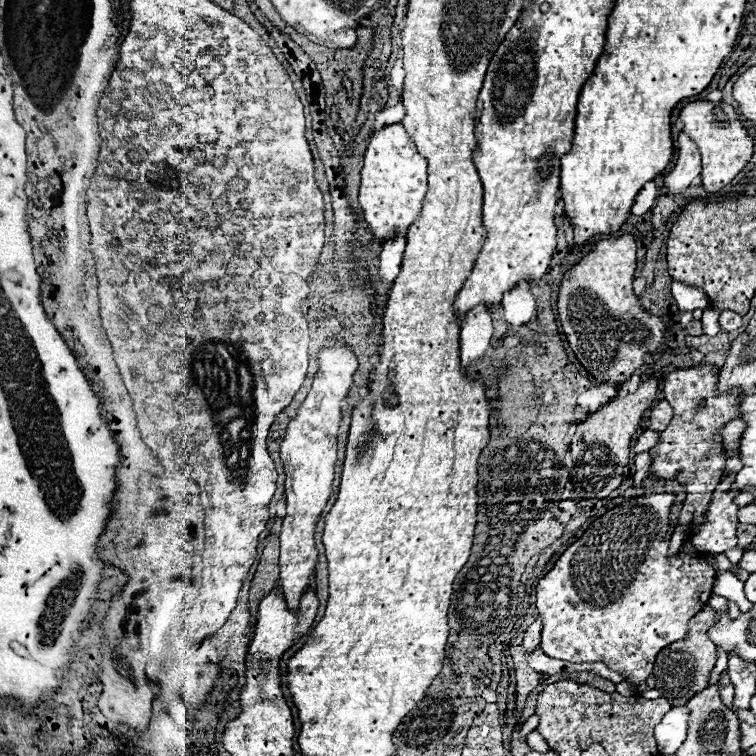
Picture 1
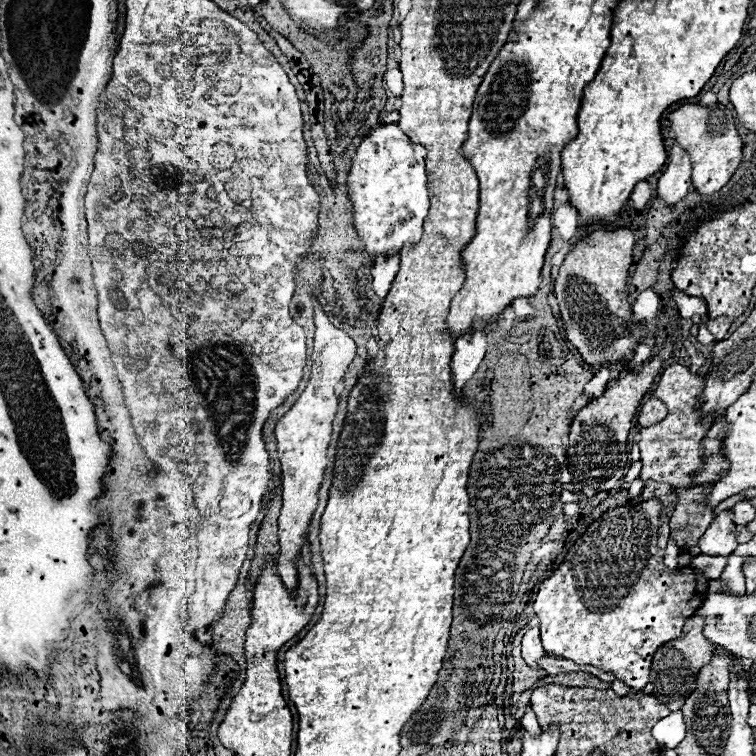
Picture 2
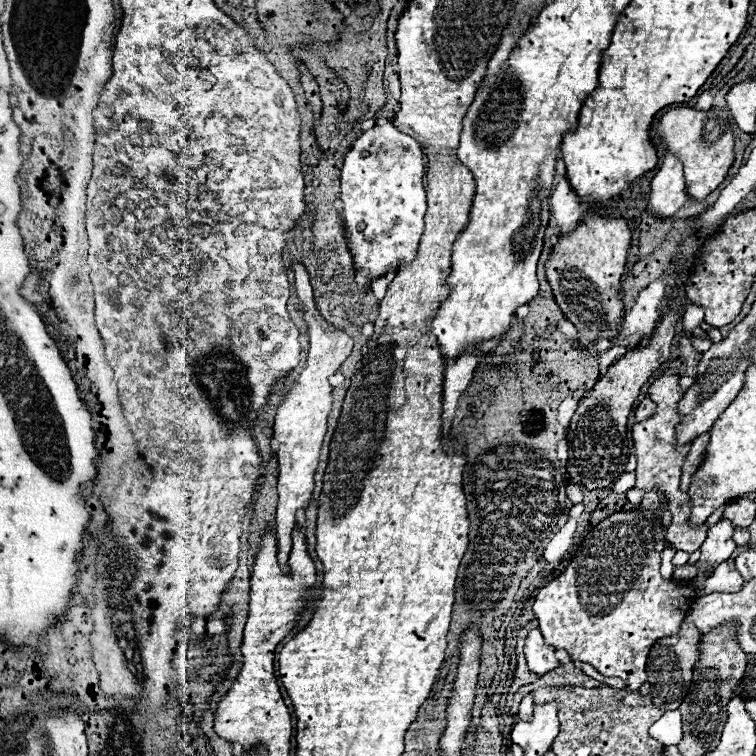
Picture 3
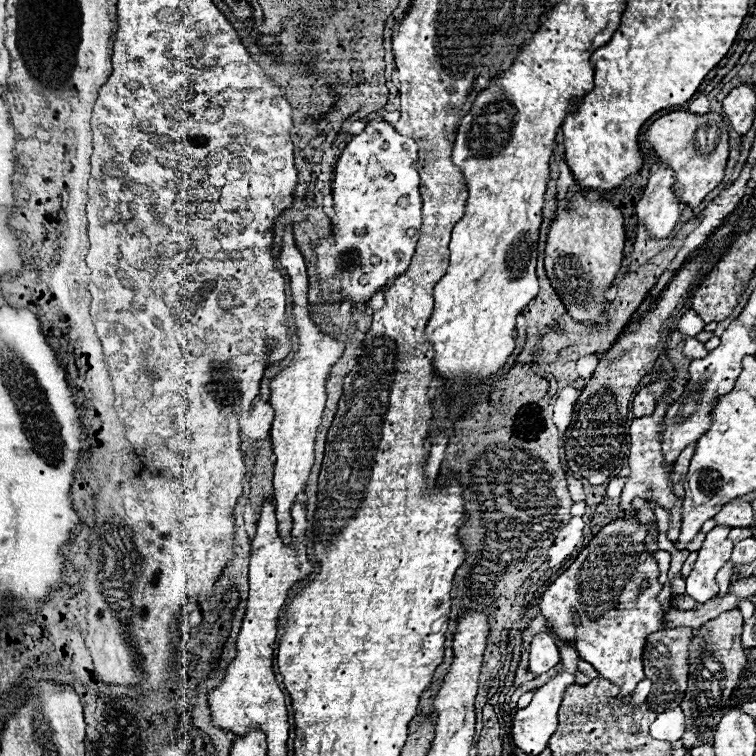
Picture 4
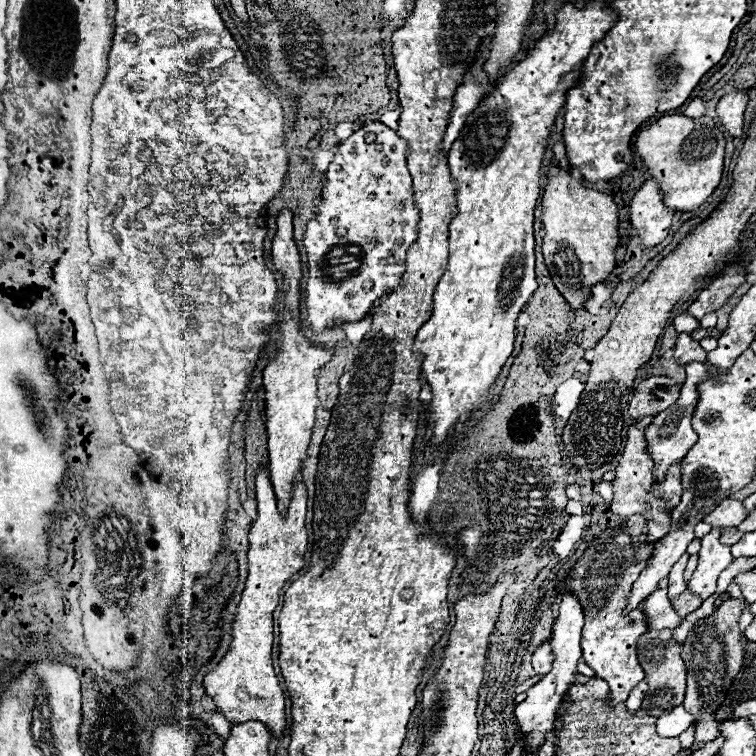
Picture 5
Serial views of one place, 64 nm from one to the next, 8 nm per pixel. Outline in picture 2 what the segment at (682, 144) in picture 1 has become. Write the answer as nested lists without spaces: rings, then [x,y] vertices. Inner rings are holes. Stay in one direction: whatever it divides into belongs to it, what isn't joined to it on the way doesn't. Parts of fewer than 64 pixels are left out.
[[[674,146],[668,152],[666,170],[658,178],[656,198],[672,206],[688,194],[688,188],[690,188],[690,158],[678,146]]]

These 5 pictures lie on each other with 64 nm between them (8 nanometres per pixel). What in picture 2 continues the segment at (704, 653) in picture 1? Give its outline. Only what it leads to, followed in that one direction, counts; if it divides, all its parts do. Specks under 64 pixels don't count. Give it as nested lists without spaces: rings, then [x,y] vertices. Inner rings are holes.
[[[698,616],[688,618],[684,624],[684,630],[682,630],[682,636],[662,644],[652,658],[652,668],[650,668],[650,682],[654,684],[652,694],[662,704],[666,704],[670,710],[674,710],[674,708],[680,710],[686,696],[690,696],[690,692],[694,690],[696,676],[698,676],[702,664],[710,662],[712,650],[714,650],[714,644],[710,640],[706,640],[702,634],[702,620],[698,620]]]

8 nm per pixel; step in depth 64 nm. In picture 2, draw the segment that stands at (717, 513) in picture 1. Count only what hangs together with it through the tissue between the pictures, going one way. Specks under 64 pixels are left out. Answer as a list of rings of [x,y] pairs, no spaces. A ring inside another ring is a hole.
[[[728,510],[712,520],[698,546],[706,556],[730,556],[736,550],[736,524]]]

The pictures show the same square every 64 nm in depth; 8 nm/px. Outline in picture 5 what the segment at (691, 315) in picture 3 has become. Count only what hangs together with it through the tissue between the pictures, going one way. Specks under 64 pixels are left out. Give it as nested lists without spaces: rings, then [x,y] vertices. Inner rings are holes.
[[[680,314],[680,316],[676,316],[672,324],[674,324],[676,332],[694,332],[696,328],[700,328],[698,320],[692,318],[692,316],[688,316],[688,314]]]

